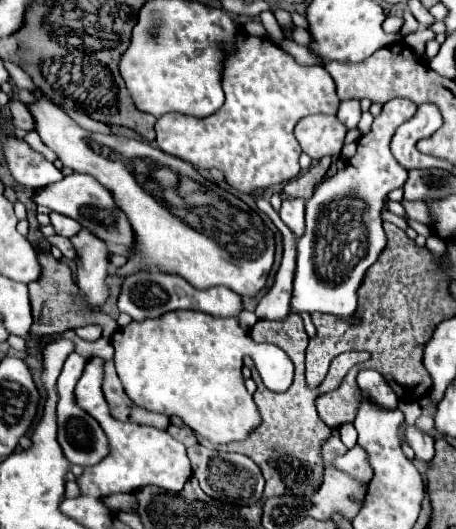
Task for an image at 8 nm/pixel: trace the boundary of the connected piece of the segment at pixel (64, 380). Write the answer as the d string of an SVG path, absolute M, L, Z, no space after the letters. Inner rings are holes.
M71 353L67 357L67 361L65 361L65 365L63 365L63 371L61 371L59 379L57 379L57 393L59 393L59 403L57 403L59 431L57 431L57 441L59 441L65 457L71 463L81 465L81 467L91 467L91 465L97 465L109 453L109 443L107 443L107 437L105 437L101 425L87 411L83 411L75 401L73 389L75 389L77 381L83 375L85 363L87 363L85 357L81 357L79 353Z

